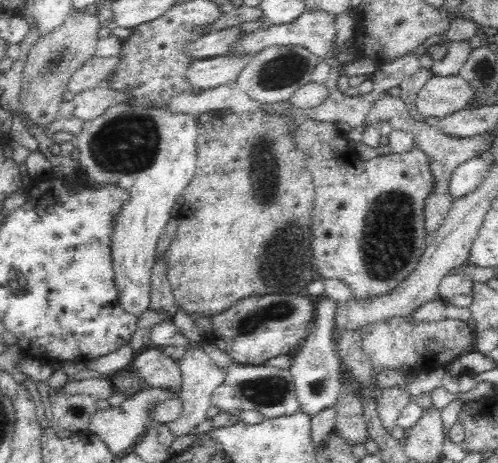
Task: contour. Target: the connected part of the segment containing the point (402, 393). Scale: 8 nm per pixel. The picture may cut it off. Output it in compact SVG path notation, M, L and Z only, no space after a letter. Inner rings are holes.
M393 386L382 389L381 396L376 399L377 412L381 425L392 432L396 428L402 409L412 400L406 388Z

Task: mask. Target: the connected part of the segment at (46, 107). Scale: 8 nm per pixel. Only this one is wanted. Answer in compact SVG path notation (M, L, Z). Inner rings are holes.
M72 10L62 26L48 34L39 36L34 46L29 50L23 68L22 88L20 91L20 108L30 122L46 131L48 124L59 117L58 110L64 101L64 92L68 88L70 76L96 56L98 30L101 16L92 13L79 13Z

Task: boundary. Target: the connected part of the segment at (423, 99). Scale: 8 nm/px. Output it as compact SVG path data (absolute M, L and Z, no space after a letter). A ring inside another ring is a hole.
M458 74L430 77L418 91L414 105L424 119L443 119L479 101L472 85Z

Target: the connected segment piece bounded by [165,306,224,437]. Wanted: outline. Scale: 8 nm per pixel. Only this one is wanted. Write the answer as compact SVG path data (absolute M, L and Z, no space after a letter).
M178 306L178 314L172 318L171 322L190 340L190 346L185 348L185 354L179 360L179 367L183 376L179 399L182 401L183 409L176 420L165 423L168 430L175 437L178 437L204 428L208 408L211 406L212 392L224 382L224 371L218 368L218 365L212 362L212 359L205 353L204 343L208 340L206 332L196 326L191 316L184 312L182 307Z

